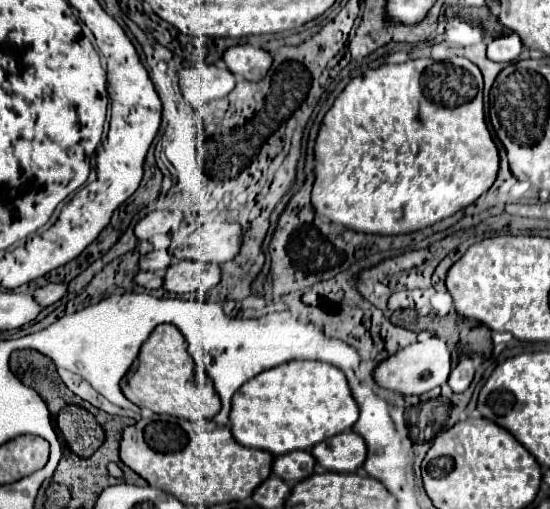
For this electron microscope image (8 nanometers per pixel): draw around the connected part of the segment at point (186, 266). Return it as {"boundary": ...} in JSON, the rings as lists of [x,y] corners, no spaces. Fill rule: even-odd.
{"boundary":[[[180,260],[180,262],[172,262],[162,278],[164,278],[162,288],[172,294],[186,294],[196,290],[208,292],[220,282],[220,266]]]}

